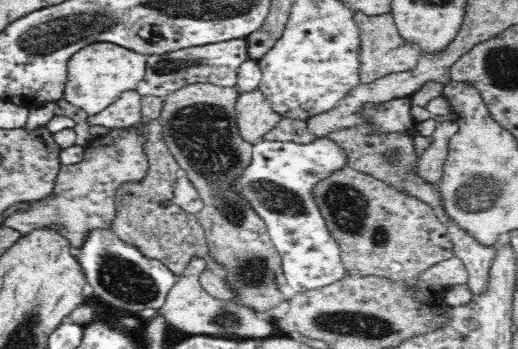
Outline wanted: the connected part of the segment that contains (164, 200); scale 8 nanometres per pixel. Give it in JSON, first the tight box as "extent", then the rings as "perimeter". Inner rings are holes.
{"extent":[112,120,225,274],"perimeter":[[[153,120],[147,127],[145,154],[149,156],[149,174],[139,185],[125,185],[117,195],[116,218],[112,230],[128,244],[133,244],[144,257],[163,263],[173,274],[185,273],[193,259],[201,259],[206,264],[205,271],[225,273],[225,266],[211,256],[204,227],[196,214],[187,213],[172,203],[177,187],[180,169],[173,155],[165,146],[159,120]]]}

